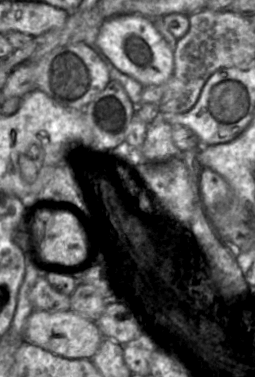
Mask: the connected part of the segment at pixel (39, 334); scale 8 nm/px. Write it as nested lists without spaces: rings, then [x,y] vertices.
[[[34,309],[27,320],[24,338],[25,341],[67,359],[92,359],[104,339],[95,321],[71,310],[47,312],[38,309]]]

